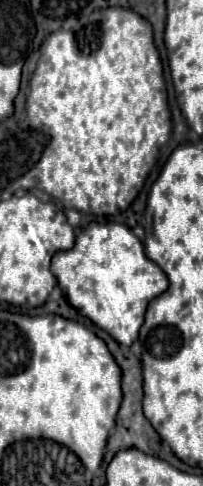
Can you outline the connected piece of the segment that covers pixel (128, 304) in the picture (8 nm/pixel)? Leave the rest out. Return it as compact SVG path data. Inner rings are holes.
M90 223L70 251L54 255L52 273L70 305L126 347L138 339L150 301L170 285L164 271L144 255L140 239L120 223Z

